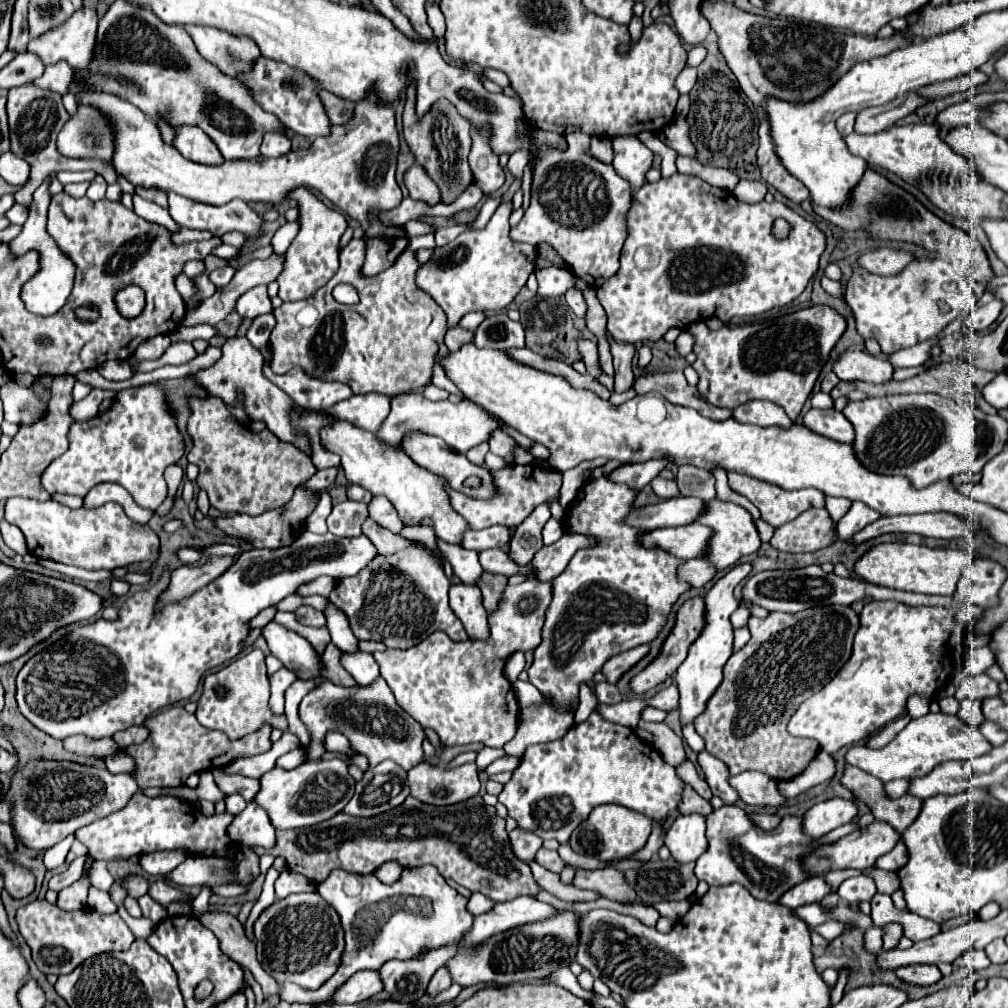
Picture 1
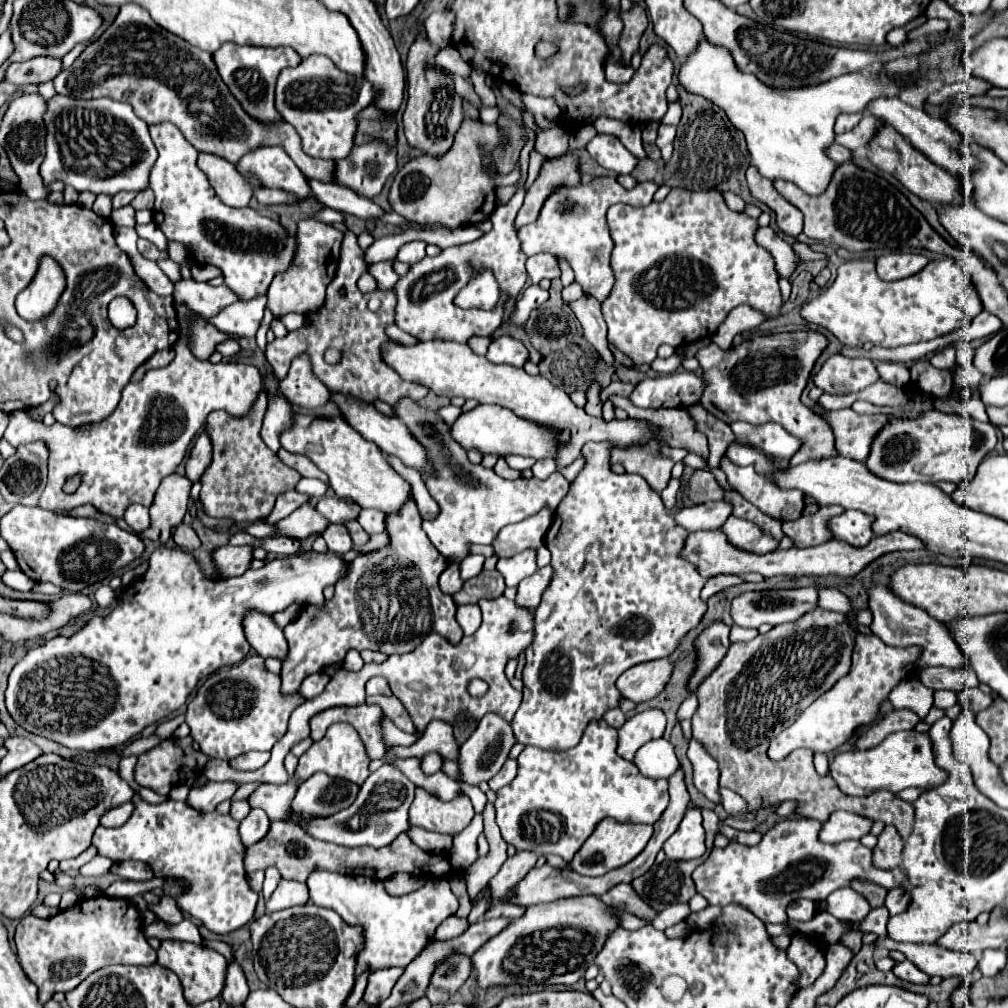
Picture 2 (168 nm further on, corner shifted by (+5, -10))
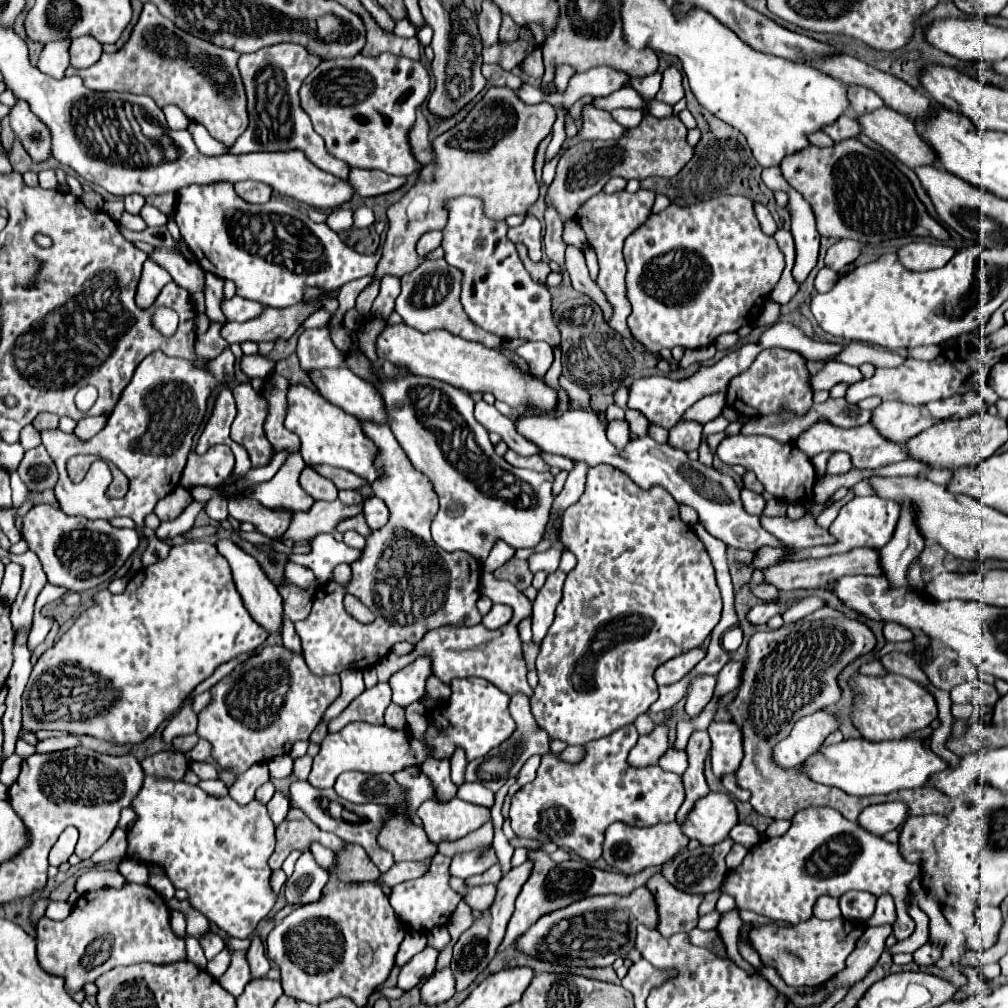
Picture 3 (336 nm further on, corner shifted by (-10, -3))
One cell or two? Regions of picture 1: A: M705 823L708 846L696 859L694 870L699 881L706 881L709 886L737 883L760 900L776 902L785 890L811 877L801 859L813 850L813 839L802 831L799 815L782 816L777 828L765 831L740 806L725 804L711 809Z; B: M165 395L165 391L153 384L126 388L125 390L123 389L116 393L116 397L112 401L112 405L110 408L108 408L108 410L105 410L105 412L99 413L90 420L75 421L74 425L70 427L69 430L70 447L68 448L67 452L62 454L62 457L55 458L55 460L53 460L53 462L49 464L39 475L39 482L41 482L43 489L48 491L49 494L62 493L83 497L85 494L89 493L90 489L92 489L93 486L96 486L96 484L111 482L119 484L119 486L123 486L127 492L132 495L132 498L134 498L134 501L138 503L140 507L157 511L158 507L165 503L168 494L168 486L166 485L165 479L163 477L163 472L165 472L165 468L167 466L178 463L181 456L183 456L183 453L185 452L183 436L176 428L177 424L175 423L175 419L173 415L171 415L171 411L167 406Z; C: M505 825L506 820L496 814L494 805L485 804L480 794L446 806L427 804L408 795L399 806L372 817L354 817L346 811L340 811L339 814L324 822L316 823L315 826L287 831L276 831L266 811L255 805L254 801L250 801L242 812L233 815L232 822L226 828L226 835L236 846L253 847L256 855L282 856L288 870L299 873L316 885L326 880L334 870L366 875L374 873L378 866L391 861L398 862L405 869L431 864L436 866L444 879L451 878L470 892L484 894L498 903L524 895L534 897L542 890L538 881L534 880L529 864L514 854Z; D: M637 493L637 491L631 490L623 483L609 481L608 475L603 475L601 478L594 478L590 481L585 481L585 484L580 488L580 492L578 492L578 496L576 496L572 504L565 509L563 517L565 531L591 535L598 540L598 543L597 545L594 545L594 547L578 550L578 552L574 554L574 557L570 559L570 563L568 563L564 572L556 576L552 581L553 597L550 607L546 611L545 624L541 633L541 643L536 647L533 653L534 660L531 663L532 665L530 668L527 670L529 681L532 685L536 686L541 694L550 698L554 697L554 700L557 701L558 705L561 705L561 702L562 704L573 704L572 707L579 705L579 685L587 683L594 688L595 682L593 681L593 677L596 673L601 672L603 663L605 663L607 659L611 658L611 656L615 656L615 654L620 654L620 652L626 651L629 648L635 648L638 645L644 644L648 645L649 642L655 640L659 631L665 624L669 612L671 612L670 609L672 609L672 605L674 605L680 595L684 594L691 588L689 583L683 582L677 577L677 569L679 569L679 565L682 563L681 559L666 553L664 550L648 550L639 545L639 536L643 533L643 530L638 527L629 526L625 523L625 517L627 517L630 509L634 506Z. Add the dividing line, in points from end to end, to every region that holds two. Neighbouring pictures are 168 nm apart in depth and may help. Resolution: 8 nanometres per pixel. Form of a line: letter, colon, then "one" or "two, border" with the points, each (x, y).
A: one
B: one
C: two, border (277, 831), (272, 848), (253, 847)
D: one

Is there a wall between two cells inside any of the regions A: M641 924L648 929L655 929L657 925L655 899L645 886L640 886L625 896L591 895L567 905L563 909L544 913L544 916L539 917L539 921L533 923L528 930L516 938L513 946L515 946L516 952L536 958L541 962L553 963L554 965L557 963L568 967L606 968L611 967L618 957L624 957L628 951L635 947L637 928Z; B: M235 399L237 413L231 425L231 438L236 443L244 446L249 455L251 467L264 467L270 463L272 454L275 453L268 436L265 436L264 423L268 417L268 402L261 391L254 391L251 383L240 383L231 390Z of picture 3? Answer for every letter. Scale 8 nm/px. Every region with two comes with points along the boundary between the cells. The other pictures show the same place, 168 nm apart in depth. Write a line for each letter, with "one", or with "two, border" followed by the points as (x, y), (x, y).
A: one
B: one

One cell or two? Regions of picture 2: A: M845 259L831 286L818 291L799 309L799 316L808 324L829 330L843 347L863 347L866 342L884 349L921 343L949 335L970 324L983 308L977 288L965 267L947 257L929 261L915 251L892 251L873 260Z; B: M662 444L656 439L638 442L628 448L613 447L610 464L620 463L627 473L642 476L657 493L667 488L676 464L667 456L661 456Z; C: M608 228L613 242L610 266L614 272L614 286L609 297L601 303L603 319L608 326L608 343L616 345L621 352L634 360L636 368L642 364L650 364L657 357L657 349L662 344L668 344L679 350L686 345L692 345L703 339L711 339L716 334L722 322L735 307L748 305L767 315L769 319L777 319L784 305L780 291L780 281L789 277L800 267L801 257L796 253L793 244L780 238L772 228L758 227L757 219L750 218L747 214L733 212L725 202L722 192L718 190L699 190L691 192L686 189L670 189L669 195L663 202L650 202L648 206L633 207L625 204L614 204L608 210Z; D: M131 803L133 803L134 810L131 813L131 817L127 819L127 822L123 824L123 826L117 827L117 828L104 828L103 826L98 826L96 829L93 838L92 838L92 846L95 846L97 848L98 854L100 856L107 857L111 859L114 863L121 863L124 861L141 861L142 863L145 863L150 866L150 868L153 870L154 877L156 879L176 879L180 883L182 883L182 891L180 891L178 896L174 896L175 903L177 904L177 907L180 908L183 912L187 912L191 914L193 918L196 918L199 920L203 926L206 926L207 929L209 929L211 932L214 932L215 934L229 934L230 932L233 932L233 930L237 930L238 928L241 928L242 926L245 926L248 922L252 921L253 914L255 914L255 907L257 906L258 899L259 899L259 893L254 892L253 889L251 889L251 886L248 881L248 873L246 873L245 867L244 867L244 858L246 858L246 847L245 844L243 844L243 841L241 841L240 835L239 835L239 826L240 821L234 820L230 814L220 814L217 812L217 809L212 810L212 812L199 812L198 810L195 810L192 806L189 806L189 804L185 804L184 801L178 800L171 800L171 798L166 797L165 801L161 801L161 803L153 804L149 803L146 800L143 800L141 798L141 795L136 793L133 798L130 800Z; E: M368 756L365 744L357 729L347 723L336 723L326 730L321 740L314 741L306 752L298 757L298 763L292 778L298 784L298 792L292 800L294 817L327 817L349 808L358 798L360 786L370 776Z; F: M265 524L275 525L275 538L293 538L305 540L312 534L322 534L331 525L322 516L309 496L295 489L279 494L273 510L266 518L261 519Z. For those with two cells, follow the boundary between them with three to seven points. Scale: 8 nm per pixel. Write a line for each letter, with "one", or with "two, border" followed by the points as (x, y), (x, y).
A: two, border (875, 260), (876, 273), (887, 281), (916, 274), (930, 261)
B: one
C: two, border (758, 227), (753, 233), (753, 239), (772, 258), (777, 277), (780, 280)
D: one
E: two, border (298, 785), (316, 772), (323, 772), (332, 777), (353, 781), (359, 786)
F: two, border (311, 500), (304, 501), (288, 515), (273, 524)

